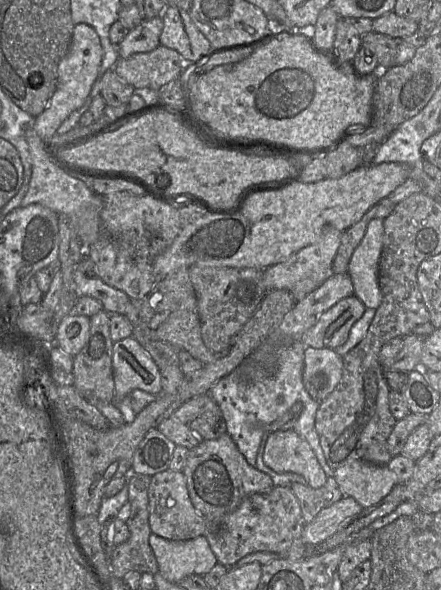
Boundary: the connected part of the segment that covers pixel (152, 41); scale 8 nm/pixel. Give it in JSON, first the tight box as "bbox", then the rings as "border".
{"bbox":[117,16,163,58],"border":[[[161,16],[141,21],[135,28],[128,31],[123,40],[117,45],[120,58],[128,58],[136,53],[151,52],[159,45],[163,29]]]}

